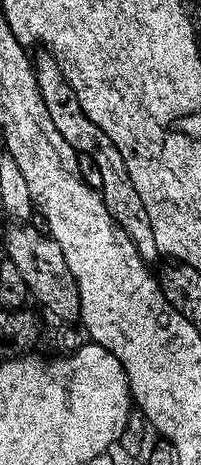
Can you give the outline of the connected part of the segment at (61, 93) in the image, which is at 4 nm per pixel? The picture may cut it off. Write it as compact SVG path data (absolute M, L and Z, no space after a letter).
M40 52L40 55L35 55L34 69L40 95L50 112L50 120L54 120L54 128L58 128L58 132L62 132L62 140L66 140L66 144L70 144L70 148L74 148L77 154L83 156L87 161L89 158L96 165L96 174L100 177L98 189L101 196L104 197L104 203L110 216L114 216L114 220L122 228L122 232L126 232L126 236L130 236L134 248L138 248L138 252L144 257L145 262L155 263L155 258L159 259L161 252L158 244L154 244L154 227L150 225L150 216L146 216L146 208L142 208L142 200L134 189L134 180L130 180L130 176L126 172L126 164L118 152L115 141L110 137L109 131L107 134L92 119L95 117L80 107L79 97L65 81L64 74L52 54Z

